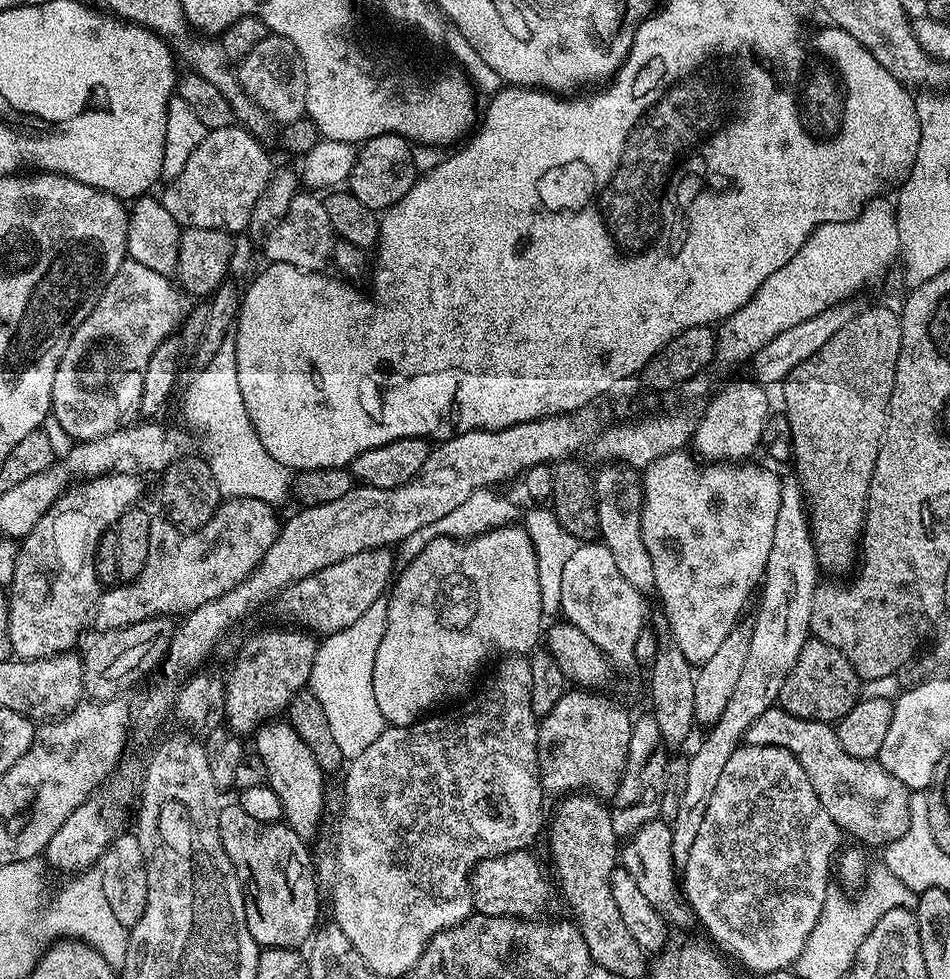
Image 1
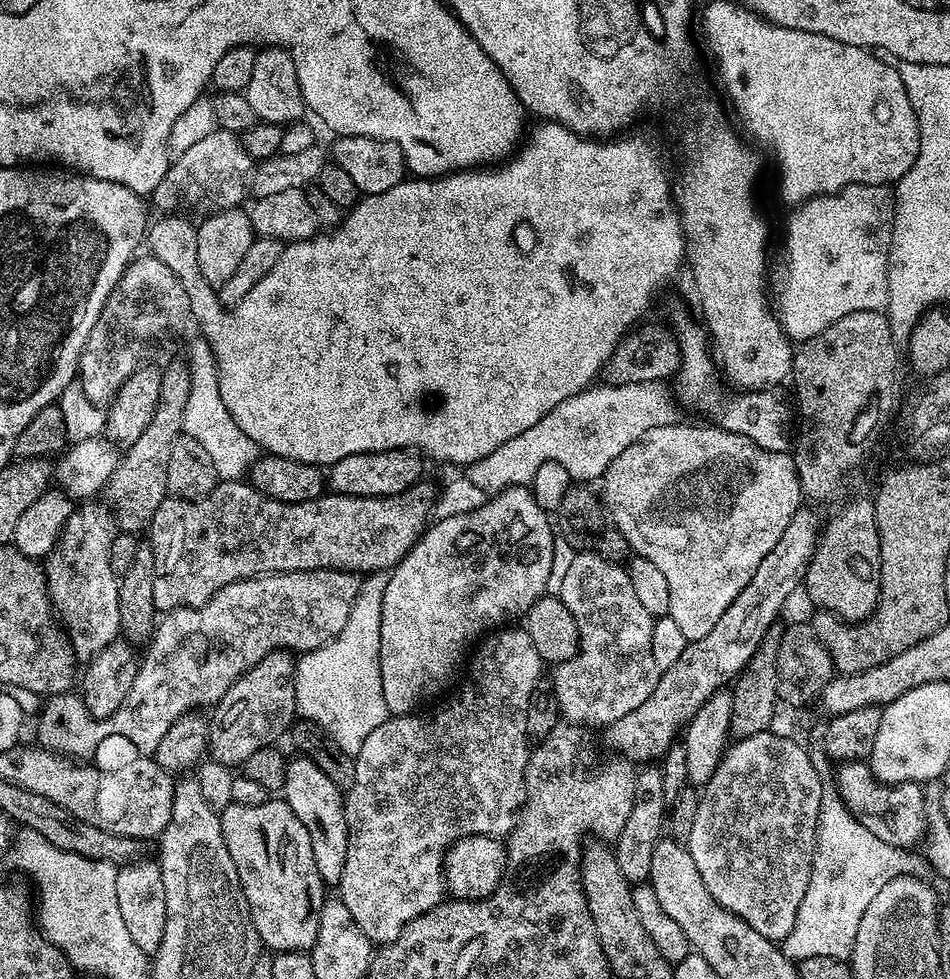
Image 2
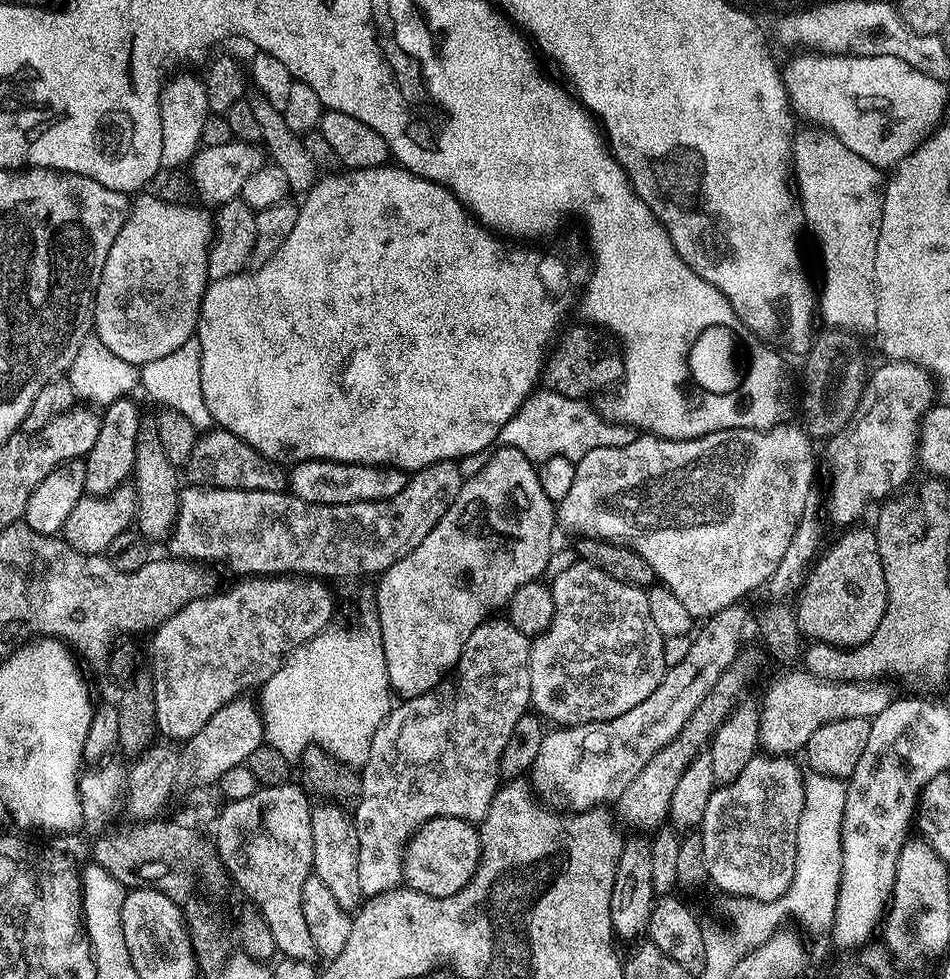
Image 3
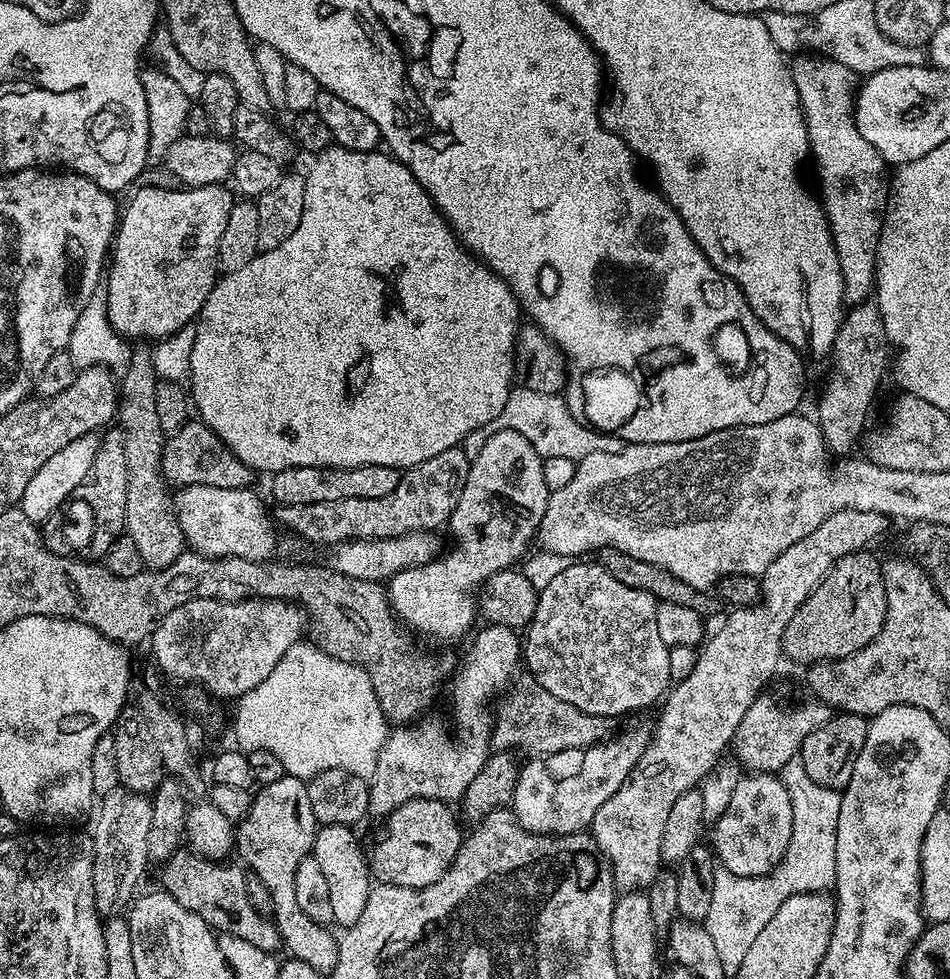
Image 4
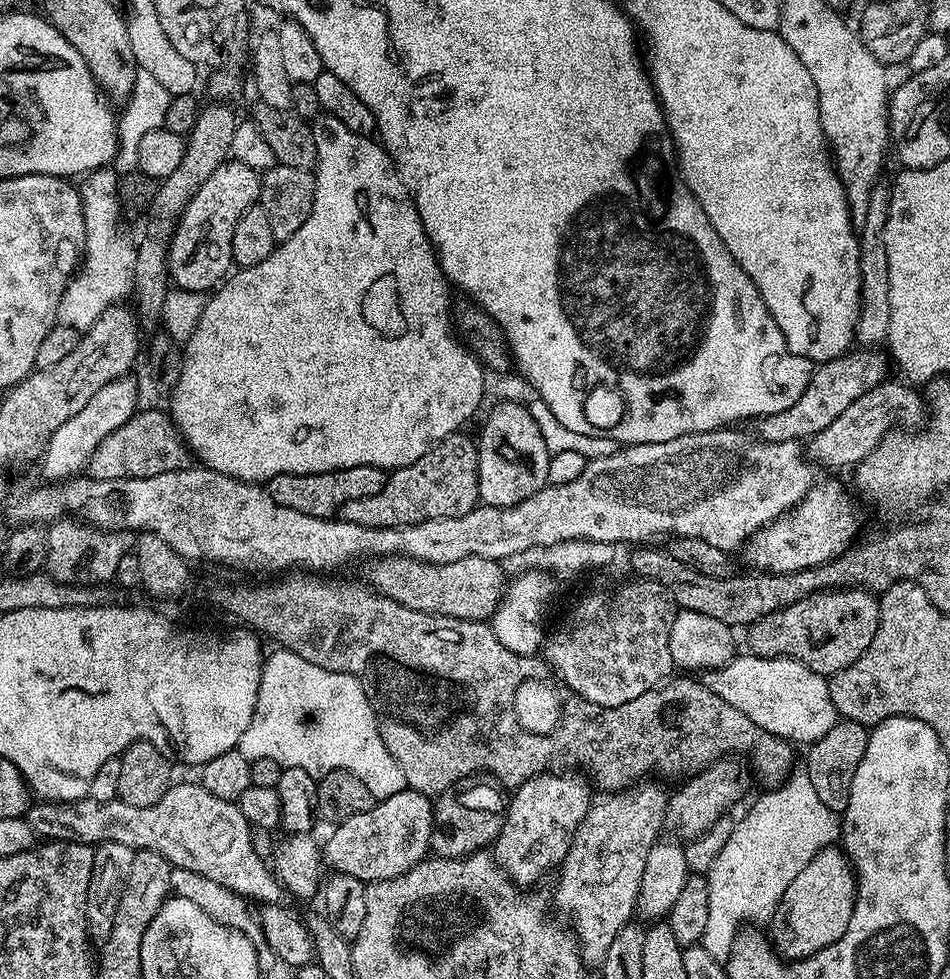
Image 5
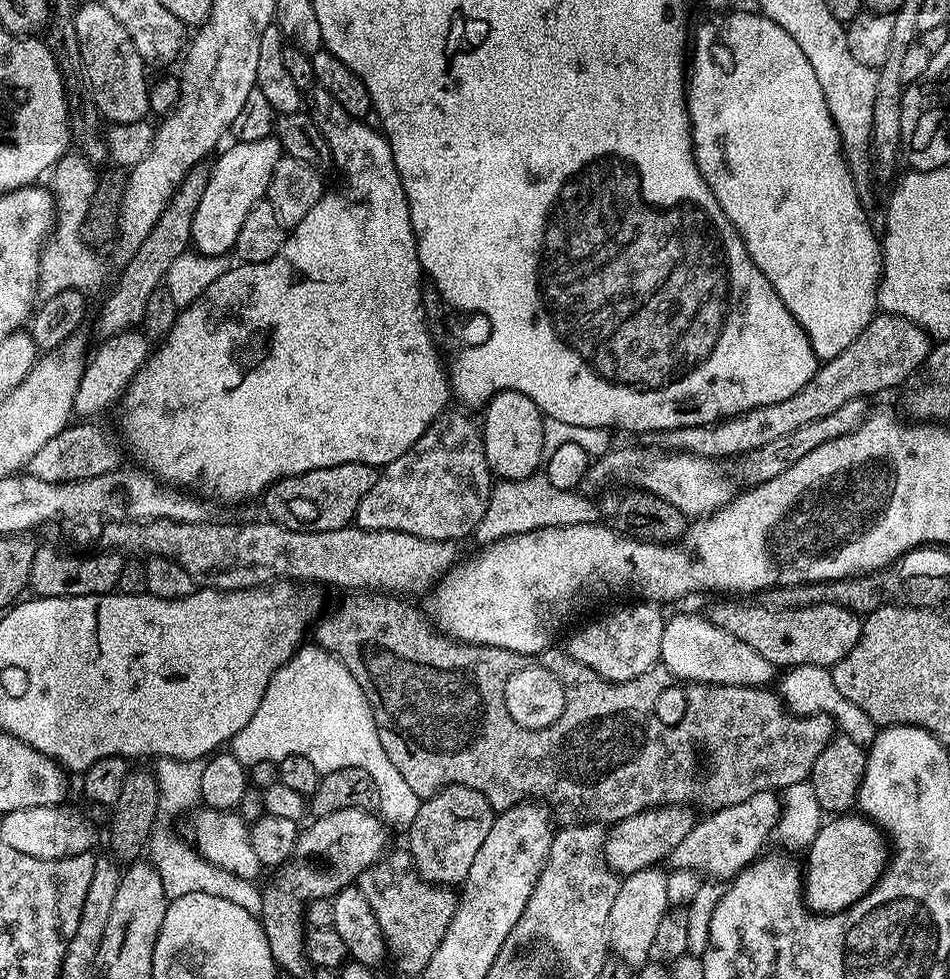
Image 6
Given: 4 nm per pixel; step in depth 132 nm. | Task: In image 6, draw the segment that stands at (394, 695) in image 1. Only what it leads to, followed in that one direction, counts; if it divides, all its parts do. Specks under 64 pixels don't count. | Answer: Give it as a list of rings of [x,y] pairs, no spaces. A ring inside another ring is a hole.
[[[497,392],[488,401],[483,412],[484,449],[488,468],[492,473],[504,472],[502,476],[505,481],[524,480],[533,470],[539,469],[545,463],[546,455],[543,452],[545,415],[533,400],[526,398],[526,394]]]

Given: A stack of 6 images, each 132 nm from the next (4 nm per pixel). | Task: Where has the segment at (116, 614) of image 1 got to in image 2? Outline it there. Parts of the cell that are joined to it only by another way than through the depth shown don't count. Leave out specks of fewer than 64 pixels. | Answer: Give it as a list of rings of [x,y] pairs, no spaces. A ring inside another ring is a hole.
[[[226,480],[218,483],[215,489],[208,496],[200,500],[184,500],[179,498],[167,498],[164,500],[157,512],[154,514],[150,523],[150,533],[152,532],[152,541],[150,547],[152,550],[152,560],[156,564],[156,573],[154,574],[154,606],[157,613],[167,614],[175,608],[197,608],[218,590],[230,586],[239,580],[249,580],[261,574],[271,574],[273,572],[305,572],[306,570],[318,570],[319,568],[337,568],[341,572],[354,572],[365,574],[364,572],[384,572],[396,567],[402,557],[416,545],[417,540],[424,535],[429,527],[430,519],[434,512],[434,492],[417,486],[401,496],[341,496],[339,494],[325,494],[318,497],[317,500],[310,502],[298,502],[297,504],[287,504],[281,500],[269,500],[263,496],[257,488],[252,487],[251,483],[241,482],[240,480]]]

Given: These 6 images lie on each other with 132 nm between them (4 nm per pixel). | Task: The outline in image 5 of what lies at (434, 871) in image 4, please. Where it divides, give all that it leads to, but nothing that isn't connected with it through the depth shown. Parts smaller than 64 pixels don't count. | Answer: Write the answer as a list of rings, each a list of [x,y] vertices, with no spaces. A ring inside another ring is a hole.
[[[405,790],[403,792],[399,792],[398,794],[394,794],[390,798],[386,798],[385,800],[378,800],[370,810],[366,810],[362,814],[354,814],[350,818],[346,818],[342,823],[335,825],[331,829],[332,832],[328,836],[328,841],[323,841],[322,844],[322,860],[325,865],[328,864],[332,867],[331,871],[333,873],[341,872],[342,874],[346,874],[347,876],[353,876],[354,878],[358,878],[359,880],[365,882],[371,882],[373,880],[389,880],[390,878],[394,878],[398,874],[406,874],[406,870],[410,870],[413,868],[417,862],[422,859],[425,859],[429,855],[430,849],[432,847],[432,809],[434,807],[433,801],[429,799],[429,797],[424,796],[420,792],[414,792],[411,790]]]

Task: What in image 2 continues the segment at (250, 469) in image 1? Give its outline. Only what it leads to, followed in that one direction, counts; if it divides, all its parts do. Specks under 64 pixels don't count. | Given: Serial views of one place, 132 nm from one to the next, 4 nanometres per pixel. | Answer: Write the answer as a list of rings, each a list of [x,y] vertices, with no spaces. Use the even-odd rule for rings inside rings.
[[[197,338],[188,348],[186,361],[190,372],[190,396],[186,401],[183,431],[210,454],[221,481],[240,480],[258,458],[258,446],[240,429],[228,413],[218,386],[218,370],[207,340]]]

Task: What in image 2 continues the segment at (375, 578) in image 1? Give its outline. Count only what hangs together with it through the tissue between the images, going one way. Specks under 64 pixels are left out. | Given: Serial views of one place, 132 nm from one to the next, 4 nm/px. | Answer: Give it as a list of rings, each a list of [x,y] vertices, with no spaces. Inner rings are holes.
[[[319,568],[318,570],[306,570],[305,572],[273,572],[271,574],[261,574],[249,580],[234,582],[230,586],[218,590],[218,594],[214,594],[214,598],[210,598],[210,602],[206,602],[197,608],[175,608],[174,611],[167,613],[157,623],[156,631],[153,632],[152,639],[146,648],[148,653],[145,656],[143,653],[142,663],[139,665],[134,678],[134,686],[126,698],[126,702],[122,702],[122,706],[118,706],[118,710],[114,715],[102,720],[102,727],[106,730],[106,737],[121,736],[122,739],[129,740],[127,743],[136,748],[138,752],[155,754],[163,735],[176,722],[188,713],[204,710],[207,704],[209,706],[219,704],[220,699],[230,690],[230,686],[234,686],[234,682],[238,682],[238,678],[242,678],[242,674],[246,674],[251,668],[258,666],[258,662],[262,662],[262,658],[266,658],[266,654],[285,650],[293,654],[313,652],[318,646],[322,646],[328,640],[332,640],[338,633],[345,631],[349,627],[347,624],[348,619],[352,616],[352,607],[355,606],[356,599],[360,596],[360,580],[361,577],[357,573],[341,572],[337,568]]]

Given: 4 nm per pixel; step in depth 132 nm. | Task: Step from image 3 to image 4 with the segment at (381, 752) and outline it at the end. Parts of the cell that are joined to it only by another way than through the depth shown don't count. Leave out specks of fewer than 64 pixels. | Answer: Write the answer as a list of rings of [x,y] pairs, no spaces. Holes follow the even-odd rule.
[[[488,624],[473,638],[472,644],[473,648],[465,654],[464,661],[461,662],[460,669],[452,680],[452,708],[456,711],[456,729],[453,730],[452,736],[438,721],[427,720],[428,718],[389,731],[388,741],[378,754],[376,769],[368,786],[368,811],[373,817],[376,815],[387,818],[398,806],[418,798],[445,802],[463,801],[466,786],[470,786],[470,782],[478,778],[478,770],[482,770],[482,766],[488,761],[494,719],[490,709],[497,697],[509,687],[510,681],[517,675],[516,667],[521,667],[522,640],[517,629],[507,628],[501,624]]]

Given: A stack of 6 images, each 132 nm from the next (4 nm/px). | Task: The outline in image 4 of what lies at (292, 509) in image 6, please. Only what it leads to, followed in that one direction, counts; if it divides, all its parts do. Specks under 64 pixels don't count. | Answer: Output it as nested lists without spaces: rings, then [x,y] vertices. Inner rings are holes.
[[[294,466],[290,470],[271,473],[272,496],[277,505],[310,506],[314,502],[338,502],[342,498],[383,498],[398,486],[401,469],[390,466],[358,466],[357,468],[323,468]]]

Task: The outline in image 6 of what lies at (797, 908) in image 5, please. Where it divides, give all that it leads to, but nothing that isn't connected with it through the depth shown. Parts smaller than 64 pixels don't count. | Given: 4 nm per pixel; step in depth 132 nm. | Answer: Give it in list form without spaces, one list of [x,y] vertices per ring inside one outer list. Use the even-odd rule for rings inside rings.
[[[840,814],[829,822],[821,823],[818,834],[806,849],[808,865],[802,868],[804,882],[804,903],[817,914],[846,912],[867,897],[868,891],[880,881],[890,859],[890,848],[886,837],[871,820],[860,814]]]

